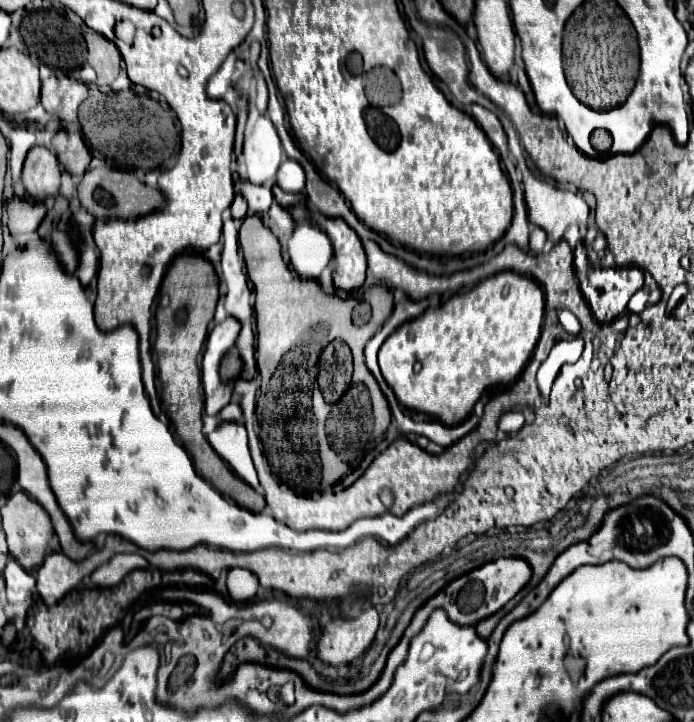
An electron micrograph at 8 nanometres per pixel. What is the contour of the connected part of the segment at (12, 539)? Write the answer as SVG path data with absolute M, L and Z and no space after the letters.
M17 492L13 494L7 504L1 508L1 528L7 536L7 546L9 546L9 554L19 562L19 566L27 572L35 572L43 560L45 560L45 550L47 544L51 540L51 520L49 514L43 510L43 506L39 506L39 502L31 500L25 492Z

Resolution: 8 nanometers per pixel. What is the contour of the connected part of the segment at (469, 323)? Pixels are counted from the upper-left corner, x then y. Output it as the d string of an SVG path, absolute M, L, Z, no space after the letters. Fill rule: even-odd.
M501 272L395 330L379 350L381 374L401 406L457 426L487 388L511 386L519 378L539 340L543 308L545 298L537 282ZM415 362L421 364L419 374Z

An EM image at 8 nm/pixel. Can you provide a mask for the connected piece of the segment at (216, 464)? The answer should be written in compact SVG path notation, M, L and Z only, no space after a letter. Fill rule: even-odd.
M193 254L177 256L161 282L159 304L157 304L157 312L155 312L157 338L153 342L153 350L157 354L157 378L161 384L161 402L165 406L179 408L179 410L171 412L169 418L175 426L175 432L177 432L181 444L191 454L197 474L203 480L211 482L211 486L215 486L219 490L219 494L223 494L225 498L231 498L235 504L243 506L245 510L253 510L257 514L257 512L265 510L265 500L251 486L247 486L241 478L237 478L229 470L229 466L219 458L219 454L211 448L211 444L207 442L207 438L201 432L201 428L203 428L203 422L201 422L203 396L199 390L201 388L201 370L199 370L197 358L199 358L199 352L207 338L207 328L213 320L217 300L219 300L219 280L217 280L217 274L211 266L211 262L207 262L201 256L193 256ZM179 308L187 310L187 318L181 324L175 318Z

